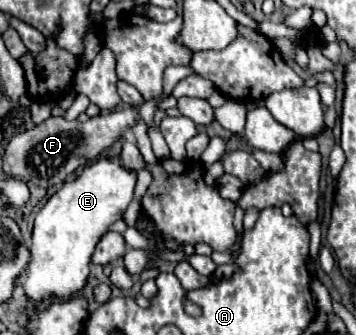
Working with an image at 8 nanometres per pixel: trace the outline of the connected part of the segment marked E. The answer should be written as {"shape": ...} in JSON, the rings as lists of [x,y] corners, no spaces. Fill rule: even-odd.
{"shape":[[[100,157],[88,163],[82,173],[56,191],[38,211],[32,231],[32,249],[26,269],[18,275],[16,287],[34,303],[72,299],[84,289],[90,275],[90,259],[100,237],[108,227],[122,219],[122,213],[134,199],[136,173],[124,171],[118,157]]]}

